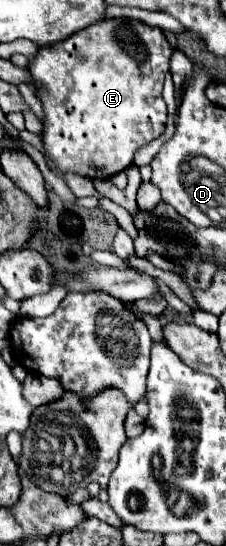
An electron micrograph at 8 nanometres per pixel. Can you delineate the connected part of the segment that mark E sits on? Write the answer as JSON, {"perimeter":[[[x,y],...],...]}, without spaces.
{"perimeter":[[[132,18],[102,20],[58,44],[42,46],[28,70],[34,78],[36,96],[44,108],[44,128],[40,138],[44,142],[50,170],[62,178],[72,172],[90,180],[108,180],[130,168],[134,164],[134,154],[148,142],[156,140],[166,128],[162,86],[172,52],[174,50],[162,28],[152,28]]]}

